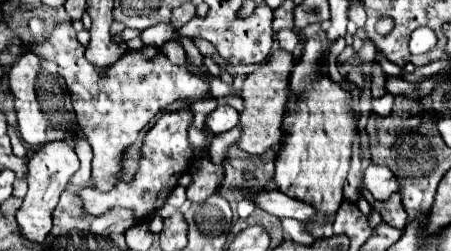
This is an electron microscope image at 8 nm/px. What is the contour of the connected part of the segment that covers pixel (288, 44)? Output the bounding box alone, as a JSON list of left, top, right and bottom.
[278,30,298,53]

